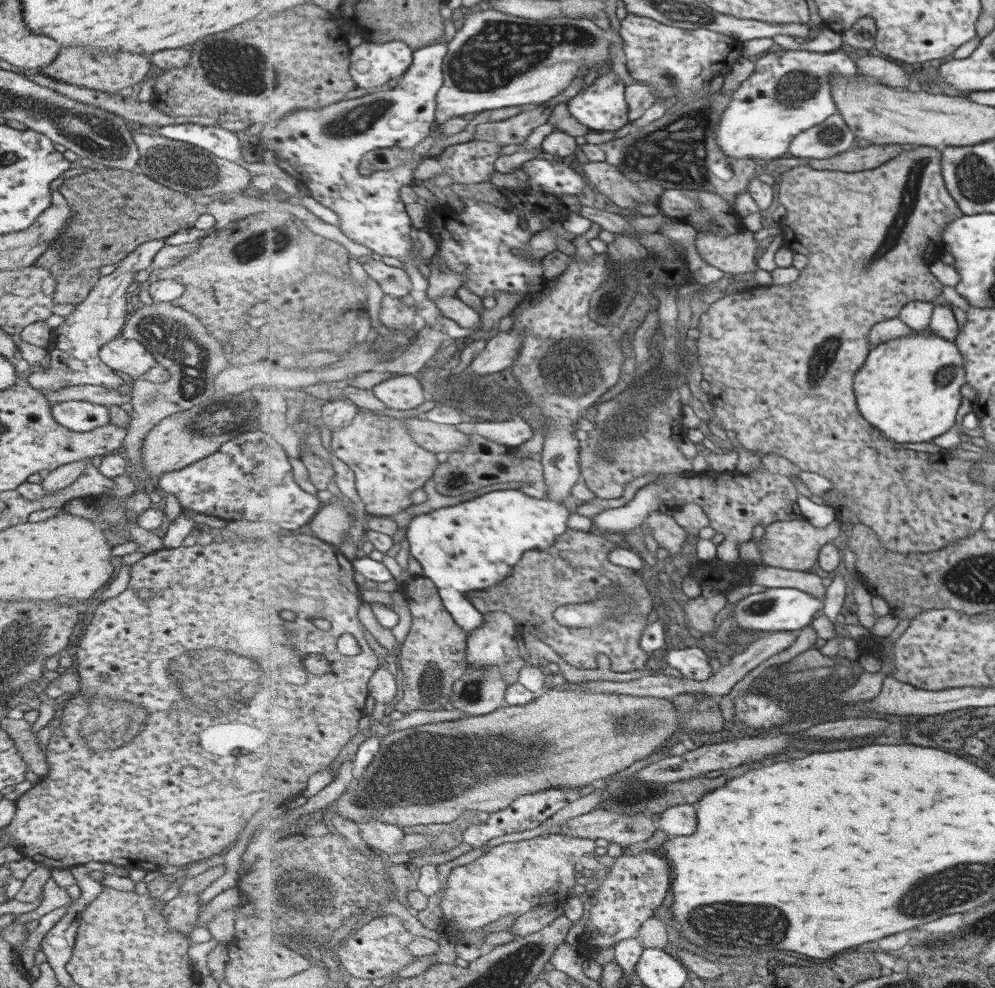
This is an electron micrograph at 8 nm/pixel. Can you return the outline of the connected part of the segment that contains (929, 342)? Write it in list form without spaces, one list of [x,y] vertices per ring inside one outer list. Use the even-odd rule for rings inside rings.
[[[929,329],[920,330],[918,334],[897,338],[872,348],[870,362],[866,362],[862,374],[858,374],[858,398],[866,420],[872,422],[876,428],[880,428],[890,440],[902,444],[938,442],[942,434],[950,434],[950,430],[954,430],[954,426],[962,422],[962,402],[966,402],[966,394],[962,394],[962,390],[966,390],[968,382],[965,355],[961,354],[957,342],[940,338]]]

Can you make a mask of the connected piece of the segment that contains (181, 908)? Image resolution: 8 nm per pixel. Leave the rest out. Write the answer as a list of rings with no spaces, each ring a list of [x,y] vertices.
[[[199,894],[178,895],[164,906],[163,916],[168,930],[189,934],[193,930],[195,920],[199,918]]]

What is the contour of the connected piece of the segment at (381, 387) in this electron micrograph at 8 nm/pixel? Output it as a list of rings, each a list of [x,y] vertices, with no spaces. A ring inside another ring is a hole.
[[[398,375],[376,385],[373,390],[384,404],[396,410],[412,410],[429,399],[422,382],[413,375]]]

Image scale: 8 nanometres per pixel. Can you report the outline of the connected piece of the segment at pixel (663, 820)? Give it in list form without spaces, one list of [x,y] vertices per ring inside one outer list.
[[[683,804],[670,807],[657,819],[661,830],[676,836],[690,836],[698,830],[698,807]]]

